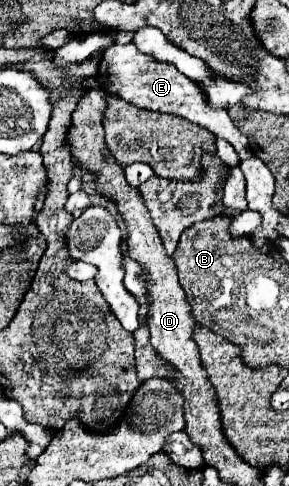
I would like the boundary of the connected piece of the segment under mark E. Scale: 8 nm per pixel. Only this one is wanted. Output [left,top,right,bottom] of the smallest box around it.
[97,43,251,161]

